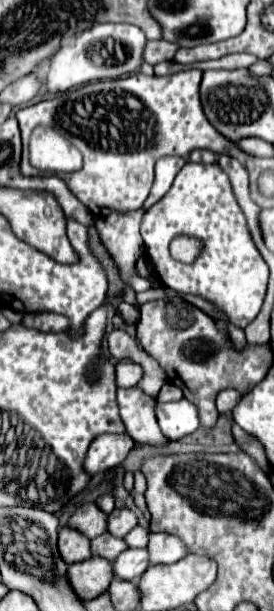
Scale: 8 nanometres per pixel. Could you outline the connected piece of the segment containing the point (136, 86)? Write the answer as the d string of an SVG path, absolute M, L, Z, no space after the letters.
M195 68L169 76L145 76L137 72L127 78L87 84L51 100L21 108L17 112L23 138L21 174L37 174L27 158L29 134L37 124L53 126L83 154L83 168L79 172L61 172L55 176L61 176L73 196L97 218L111 212L141 208L153 184L153 166L157 158L185 156L197 148L205 148L215 154L237 158L247 166L249 154L221 136L205 118L199 102L199 82L201 70Z

